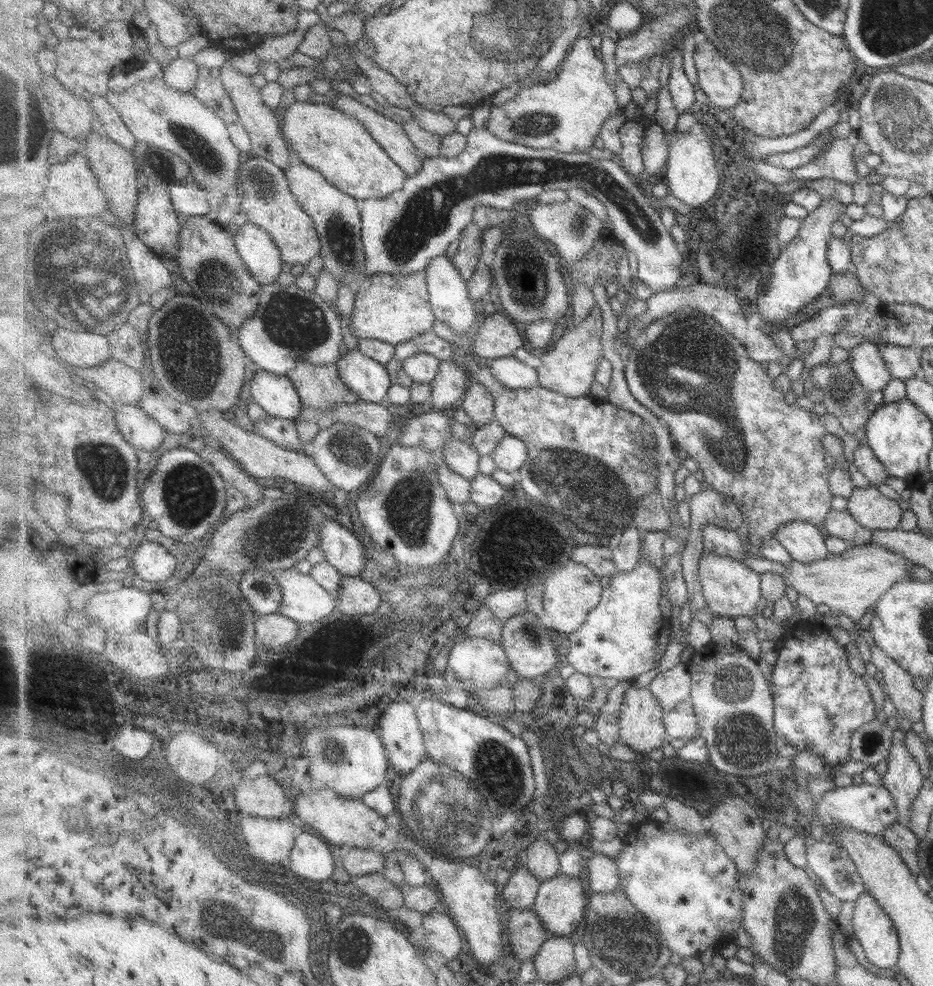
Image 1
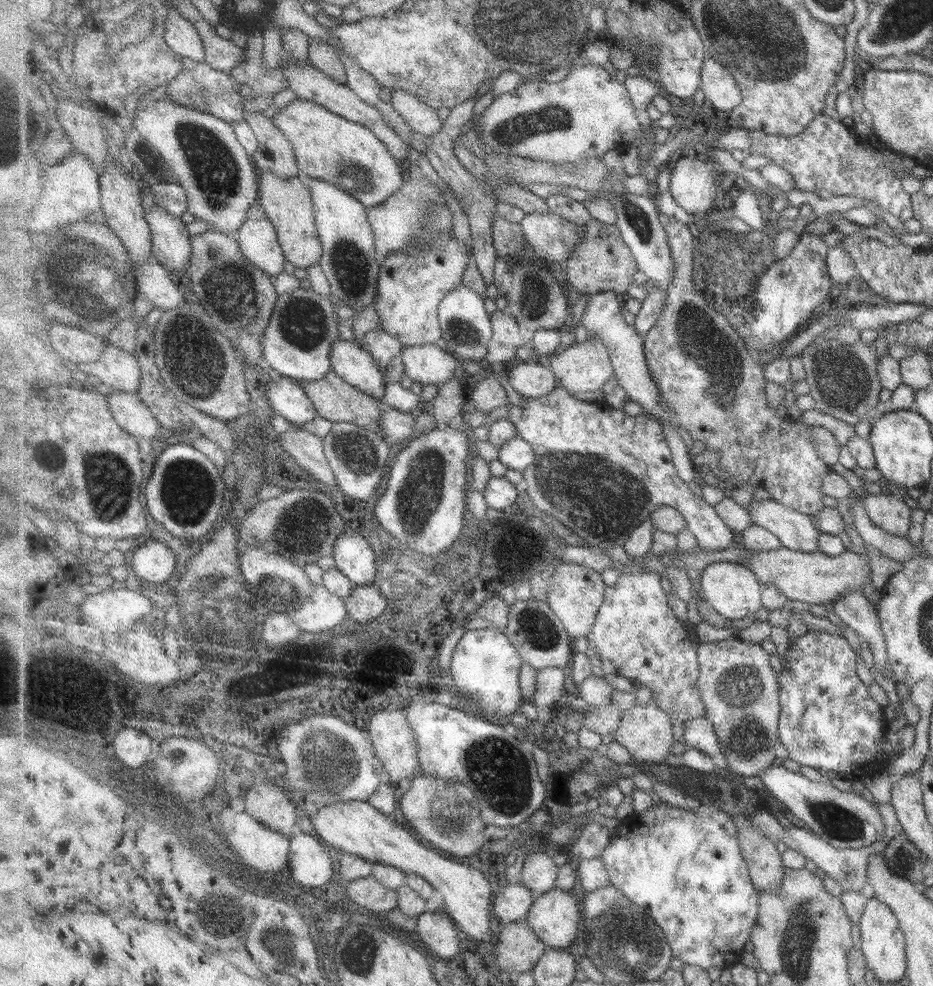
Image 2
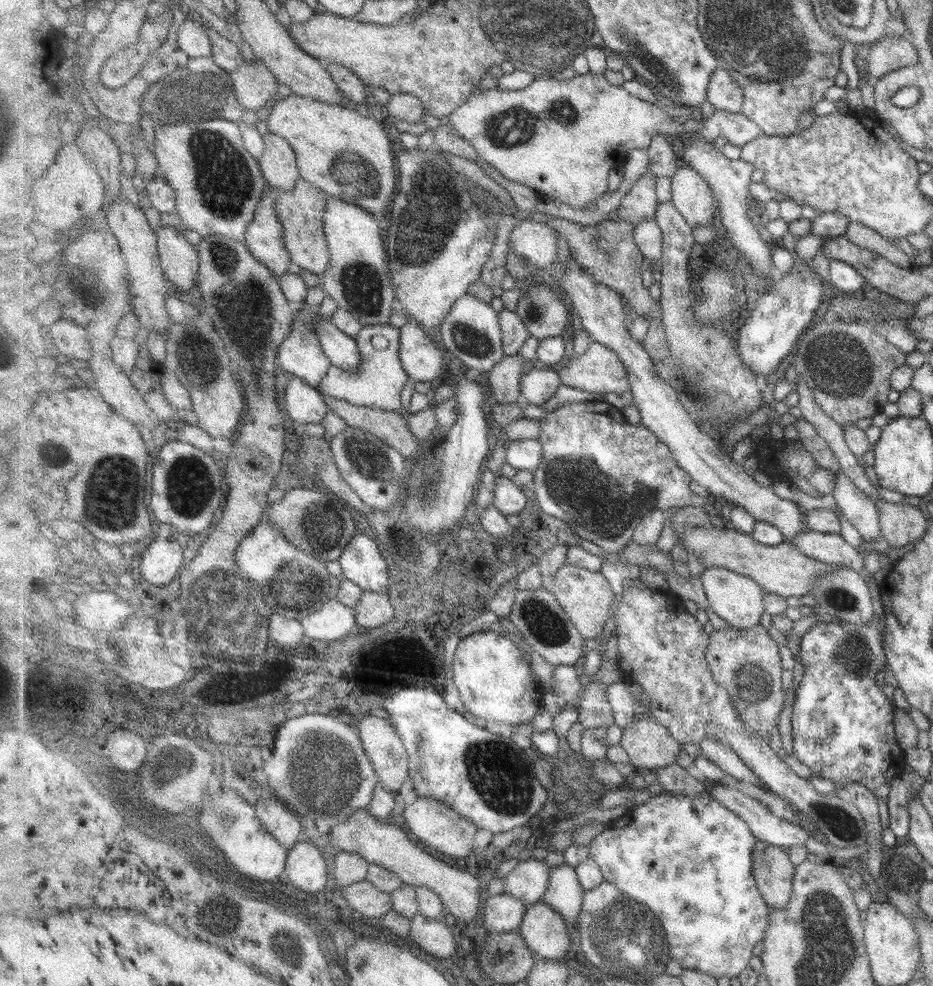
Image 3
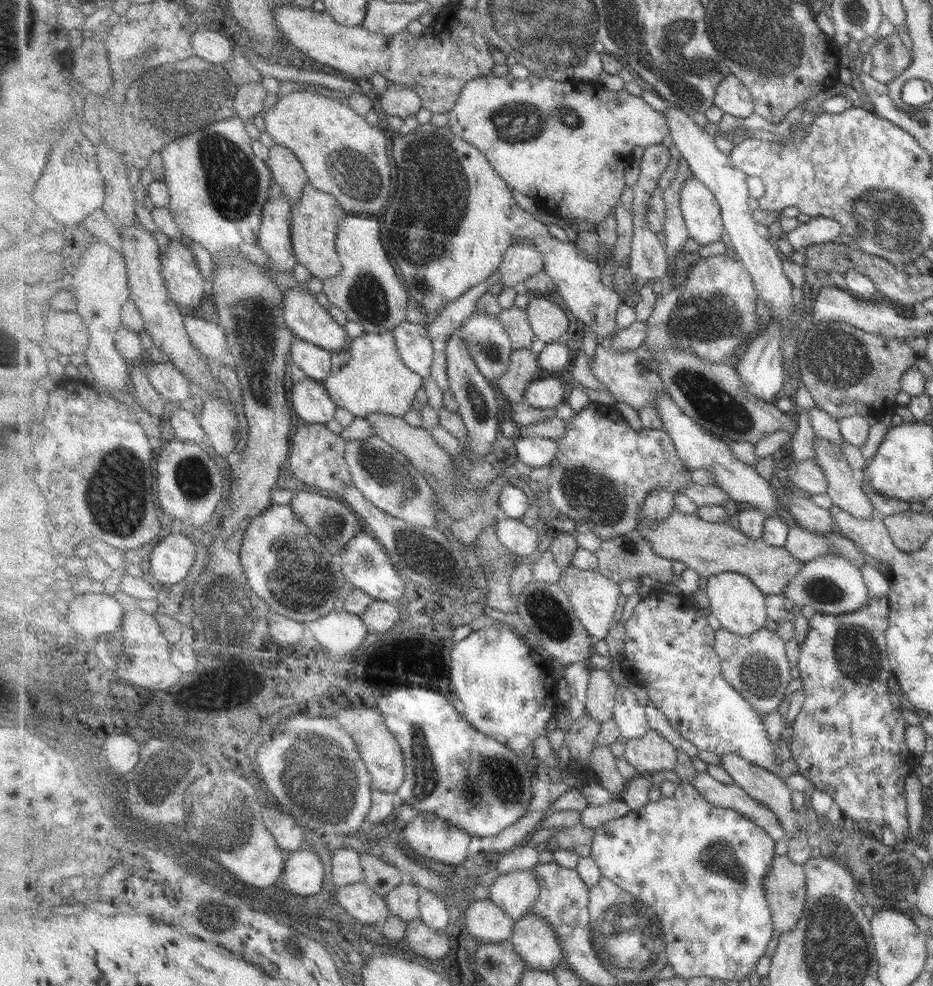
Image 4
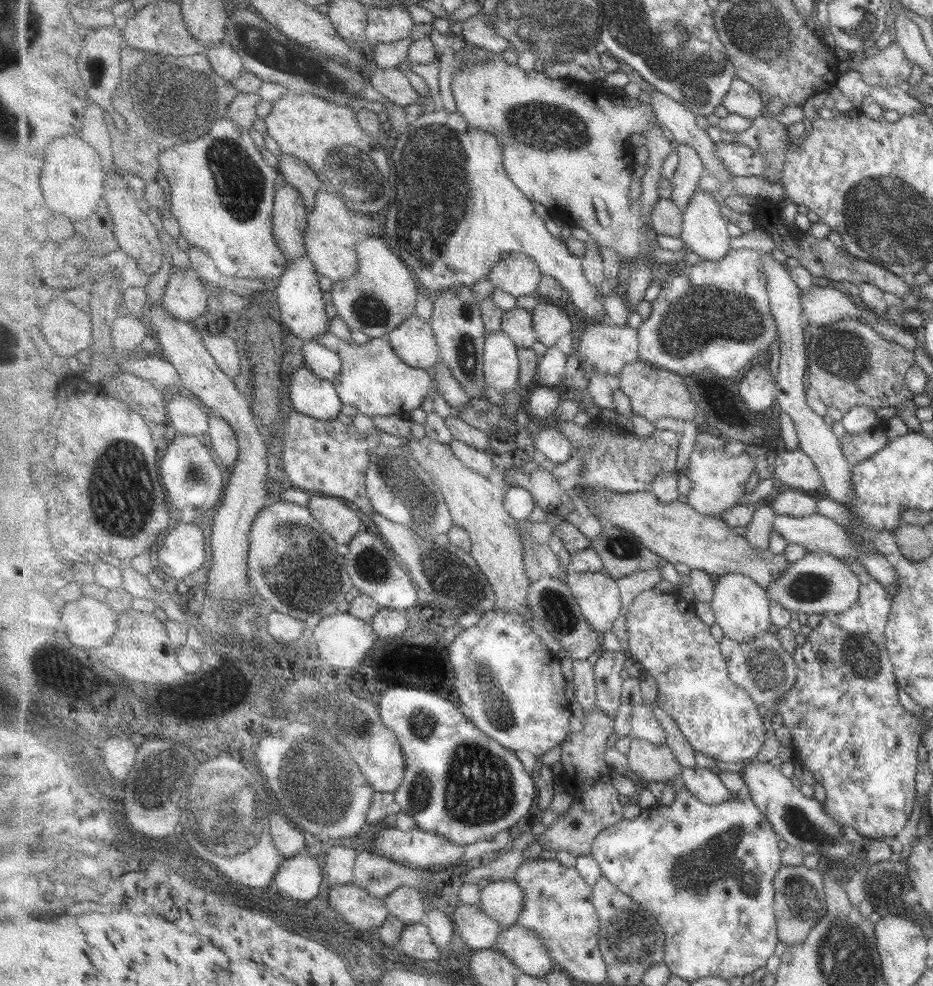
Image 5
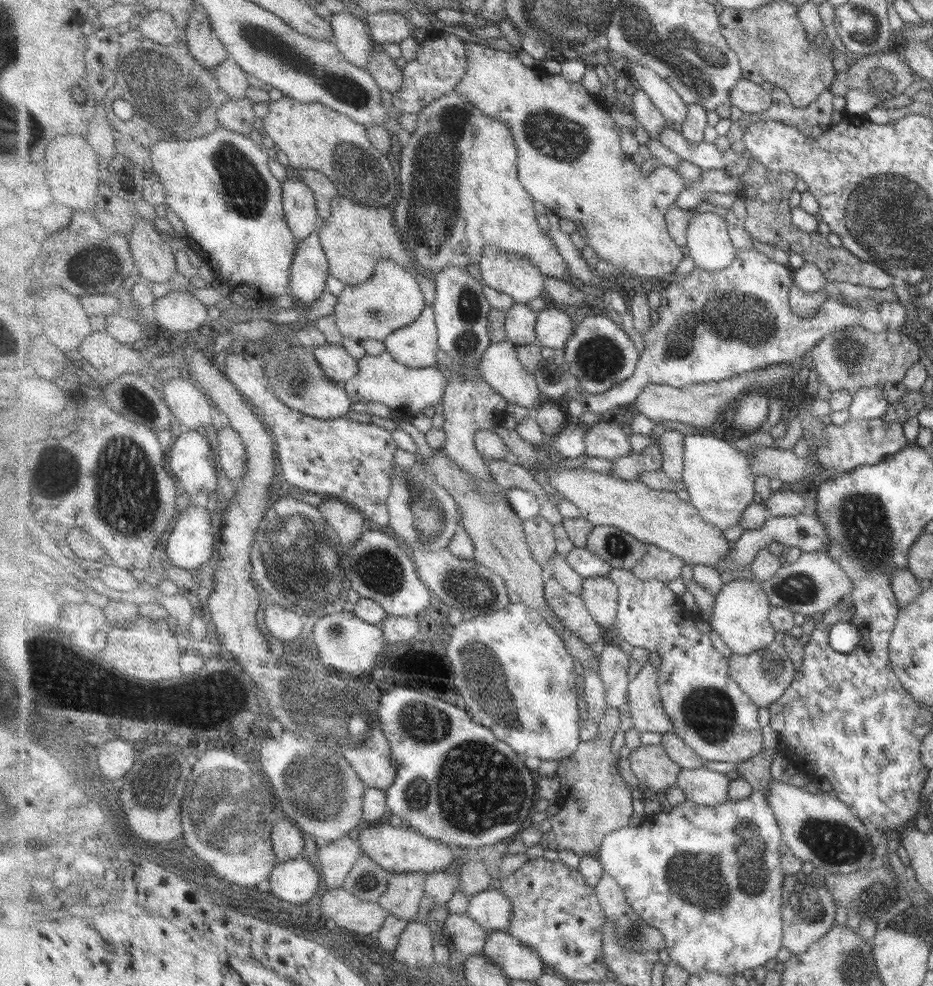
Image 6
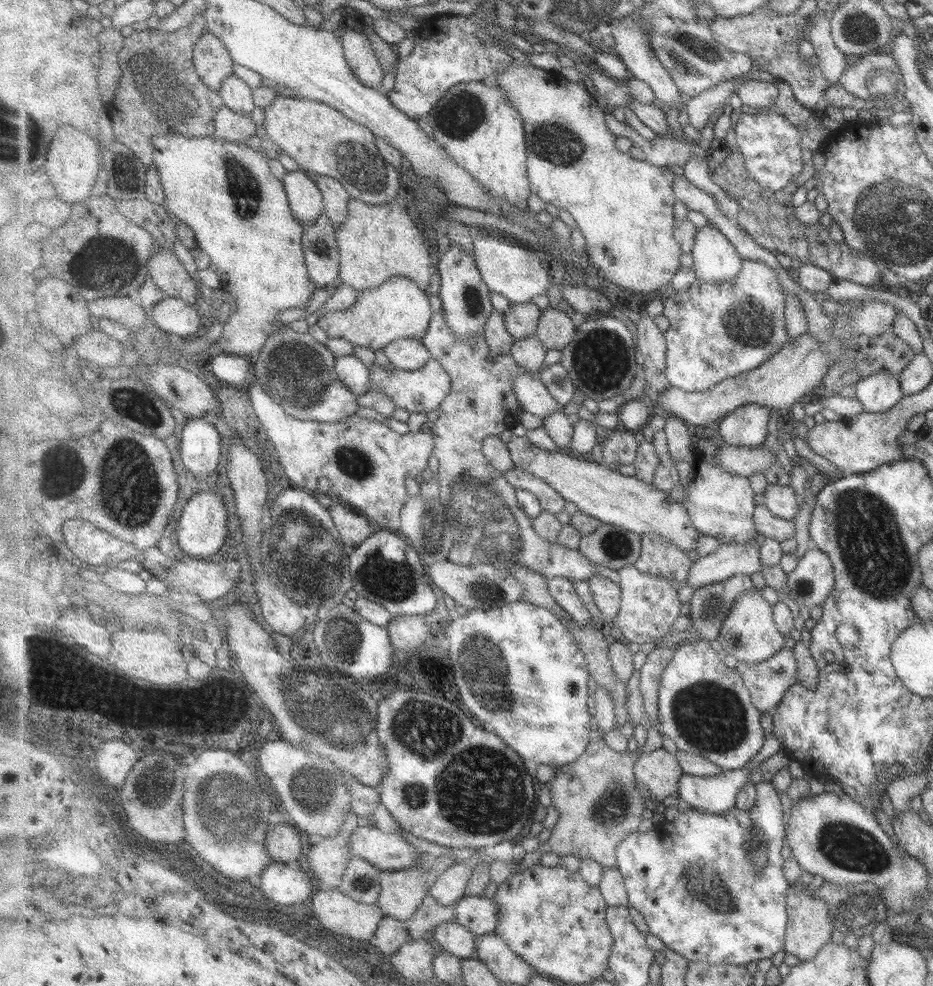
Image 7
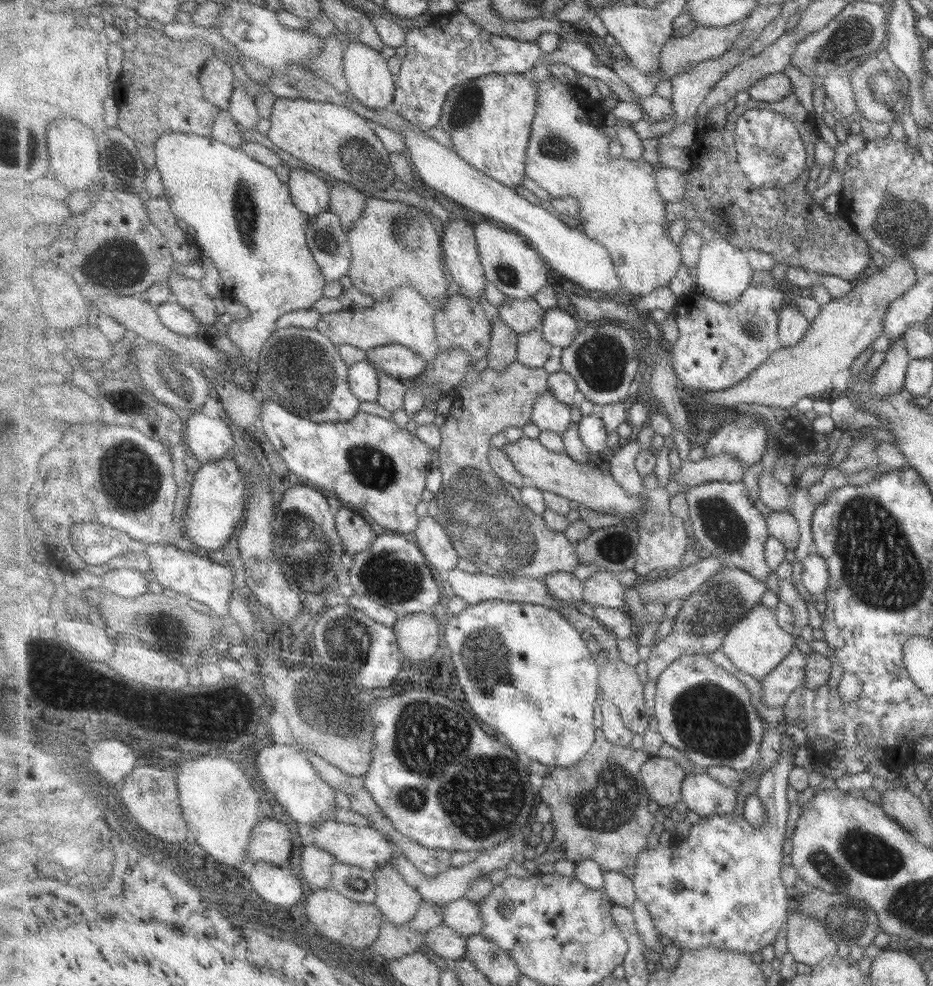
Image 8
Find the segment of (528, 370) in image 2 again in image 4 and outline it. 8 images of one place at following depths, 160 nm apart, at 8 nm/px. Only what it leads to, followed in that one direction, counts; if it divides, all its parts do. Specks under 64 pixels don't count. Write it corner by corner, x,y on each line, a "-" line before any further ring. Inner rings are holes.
565,376
535,379
527,389
524,402
539,409
555,408
566,400
570,383

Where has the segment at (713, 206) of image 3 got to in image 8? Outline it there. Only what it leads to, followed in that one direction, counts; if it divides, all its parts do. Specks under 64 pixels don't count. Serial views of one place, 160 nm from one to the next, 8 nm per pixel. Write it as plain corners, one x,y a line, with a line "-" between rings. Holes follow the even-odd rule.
716,235
709,241
704,241
702,246
700,261
696,268
697,287
712,300
733,306
739,302
739,299
751,286
754,271
745,251

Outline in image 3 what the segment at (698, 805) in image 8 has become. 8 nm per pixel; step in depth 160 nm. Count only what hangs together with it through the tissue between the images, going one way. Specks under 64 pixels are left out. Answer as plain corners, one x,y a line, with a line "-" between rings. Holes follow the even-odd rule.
715,785
709,793
717,802
737,814
750,826
753,834
767,844
791,848
809,840
805,828
793,825
790,820
777,818
763,802
743,794
733,785

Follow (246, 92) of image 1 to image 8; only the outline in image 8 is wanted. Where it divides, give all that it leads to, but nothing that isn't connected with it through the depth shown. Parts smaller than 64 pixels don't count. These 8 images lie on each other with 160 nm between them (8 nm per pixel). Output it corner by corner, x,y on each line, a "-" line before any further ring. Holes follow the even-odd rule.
331,180
330,210
342,220
343,228
351,230
363,216
369,198
353,186
339,180

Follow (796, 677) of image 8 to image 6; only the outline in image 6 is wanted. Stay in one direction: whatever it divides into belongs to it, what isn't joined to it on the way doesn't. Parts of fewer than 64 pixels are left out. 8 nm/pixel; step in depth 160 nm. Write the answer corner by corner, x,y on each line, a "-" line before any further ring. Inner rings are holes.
775,641
770,646
749,655
731,653
728,658
730,660
730,675
738,686
750,696
750,699
759,705
759,708
769,707
779,700
798,676
799,669
794,664
790,652
784,647
783,642

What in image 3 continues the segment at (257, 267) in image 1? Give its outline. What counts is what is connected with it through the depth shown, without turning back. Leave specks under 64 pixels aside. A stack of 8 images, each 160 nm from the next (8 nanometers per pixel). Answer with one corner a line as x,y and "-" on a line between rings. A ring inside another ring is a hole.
258,205
254,222
246,232
246,245
277,276
289,273
293,260
286,247
285,228
274,205

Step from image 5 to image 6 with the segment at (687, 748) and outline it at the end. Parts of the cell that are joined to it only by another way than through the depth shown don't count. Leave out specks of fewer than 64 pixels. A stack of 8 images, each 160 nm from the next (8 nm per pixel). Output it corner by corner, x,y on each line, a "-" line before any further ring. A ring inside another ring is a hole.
646,667
641,672
641,675
633,679
629,684
627,703
630,704
631,714
634,720
633,729
641,732
673,733
673,721
664,709
662,696
660,695
658,681
661,676
661,669
658,668
654,671
655,677
652,677
652,674

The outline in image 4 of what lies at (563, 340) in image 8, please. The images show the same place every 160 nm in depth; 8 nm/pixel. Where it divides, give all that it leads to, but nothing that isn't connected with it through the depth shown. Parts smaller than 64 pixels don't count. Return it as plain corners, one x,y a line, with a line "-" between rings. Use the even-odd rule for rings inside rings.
547,295
534,298
526,308
528,319
536,339
546,344
564,338
569,328
567,312
551,301

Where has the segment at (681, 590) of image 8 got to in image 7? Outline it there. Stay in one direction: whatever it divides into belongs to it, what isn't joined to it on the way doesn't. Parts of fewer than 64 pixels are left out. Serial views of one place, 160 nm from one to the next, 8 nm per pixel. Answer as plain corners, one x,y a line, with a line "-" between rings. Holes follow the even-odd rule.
759,534
759,539
753,543
721,544
708,556
698,558
689,572
685,583
691,586
695,593
707,584
726,581
737,574
752,575
762,569
761,544
765,537

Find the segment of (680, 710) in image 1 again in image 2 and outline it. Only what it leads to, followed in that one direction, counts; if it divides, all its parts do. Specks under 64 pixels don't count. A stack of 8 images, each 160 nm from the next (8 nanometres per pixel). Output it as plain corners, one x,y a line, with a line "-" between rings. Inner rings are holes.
696,718
686,726
684,743
687,747
697,748
709,756
725,758
714,722
708,718

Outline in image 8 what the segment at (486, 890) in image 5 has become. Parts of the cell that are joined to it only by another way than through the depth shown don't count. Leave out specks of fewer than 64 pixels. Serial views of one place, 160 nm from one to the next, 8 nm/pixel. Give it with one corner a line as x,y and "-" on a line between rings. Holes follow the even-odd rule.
466,897
442,905
442,917
445,925
467,938
483,930
484,920
478,903

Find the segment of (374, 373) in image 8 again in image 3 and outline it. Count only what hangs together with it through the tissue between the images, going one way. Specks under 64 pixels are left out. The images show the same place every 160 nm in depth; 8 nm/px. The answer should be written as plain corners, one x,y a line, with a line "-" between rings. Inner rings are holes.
305,303
295,306
297,311
294,316
294,326
291,326
291,335
287,336
285,342
280,346
279,364
283,370
290,372
294,377
302,378
307,381
307,384
318,387
323,382
323,378
327,376
327,370
331,368
332,364
322,349
314,326
323,316
319,316
317,309
309,307

